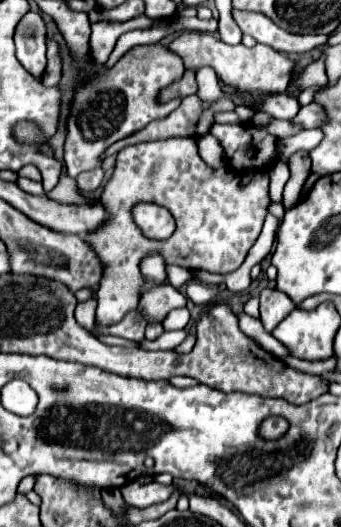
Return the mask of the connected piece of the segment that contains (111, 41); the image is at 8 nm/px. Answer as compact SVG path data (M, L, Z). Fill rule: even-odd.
M137 16L125 22L95 22L91 24L91 54L93 60L99 64L107 62L107 56L115 48L115 42L121 34L137 28L153 28L153 26L165 26L165 22L153 22L147 16Z

